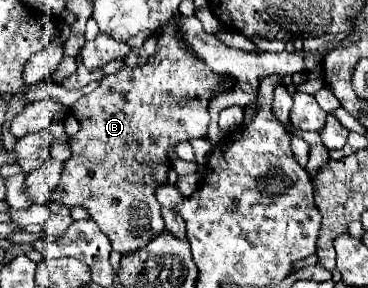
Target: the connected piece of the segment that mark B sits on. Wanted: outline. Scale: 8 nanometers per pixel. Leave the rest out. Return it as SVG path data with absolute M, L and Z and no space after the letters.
M171 21L159 37L155 55L151 55L145 65L125 65L117 73L105 75L91 95L81 97L73 105L73 115L79 119L81 129L69 139L73 155L65 161L61 181L51 193L51 199L61 201L67 207L83 205L91 219L109 237L113 251L119 251L121 255L129 255L133 249L147 245L165 229L155 191L161 185L167 185L167 173L171 171L169 153L179 141L189 141L197 135L207 137L211 121L209 103L217 93L227 93L225 79L207 69L207 65L177 39L177 31L177 23Z

